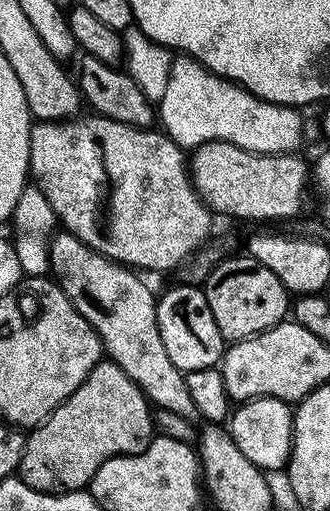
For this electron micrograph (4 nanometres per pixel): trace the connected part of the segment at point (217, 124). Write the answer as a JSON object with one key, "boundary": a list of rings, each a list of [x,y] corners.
{"boundary":[[[183,55],[175,61],[169,91],[161,102],[161,125],[163,121],[167,136],[184,151],[194,151],[211,141],[231,141],[250,153],[295,155],[303,145],[303,117],[299,113],[298,108],[263,101]]]}

